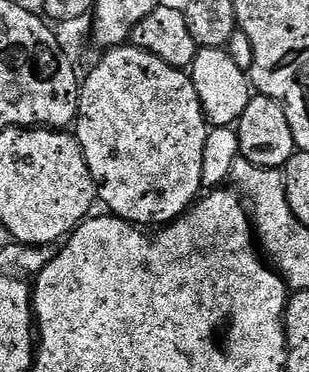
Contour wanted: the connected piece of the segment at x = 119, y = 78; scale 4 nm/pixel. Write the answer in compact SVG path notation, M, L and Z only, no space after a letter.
M130 44L116 46L108 49L107 54L87 74L87 79L82 79L77 90L77 113L73 119L73 136L83 149L83 155L87 161L87 167L91 178L95 181L95 192L100 203L108 206L110 213L117 218L123 218L140 228L159 228L164 224L170 224L176 218L187 213L189 207L200 197L204 189L202 184L202 152L204 150L206 136L209 131L209 123L203 115L202 106L199 104L198 96L194 92L190 73L184 72L180 67L165 64L157 56L153 56L148 50L142 50Z

